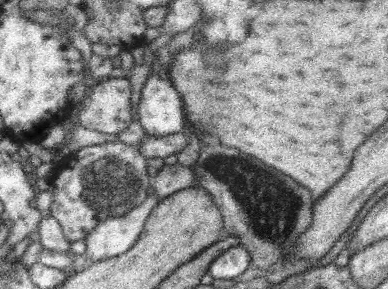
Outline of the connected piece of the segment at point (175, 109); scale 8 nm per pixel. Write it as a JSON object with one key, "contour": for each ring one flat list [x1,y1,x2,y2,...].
{"contour":[[165,68,146,78,136,112,145,137,179,133,187,125,182,100,172,87]]}

